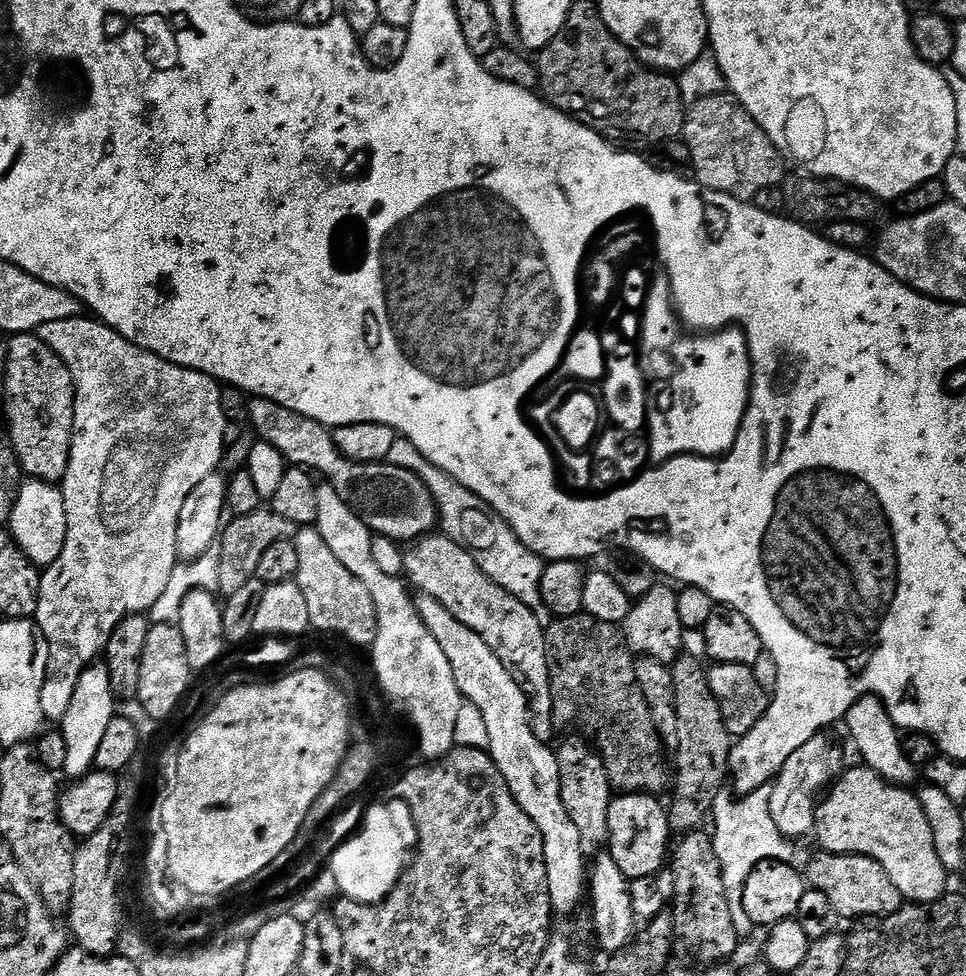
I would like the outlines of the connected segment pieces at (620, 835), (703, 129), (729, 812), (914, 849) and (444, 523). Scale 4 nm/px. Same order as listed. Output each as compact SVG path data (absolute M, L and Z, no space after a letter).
M625 792L613 795L608 815L607 851L611 852L618 870L626 874L628 881L655 877L660 867L665 867L670 856L670 829L668 808L660 805L655 795L646 792Z
M731 95L704 97L687 109L682 139L690 150L696 183L712 192L754 198L758 190L779 188L786 179L785 157L754 118Z
M771 783L763 784L756 791L737 797L737 802L734 802L733 798L728 795L727 791L723 791L715 799L715 810L712 815L712 820L715 821L712 841L722 870L723 886L726 888L727 901L730 902L736 935L744 938L756 928L750 922L748 913L741 906L746 878L764 860L791 863L794 860L794 848L791 845L793 843L778 830L773 815L770 814L769 802L773 796Z
M867 766L852 768L844 772L836 780L836 785L816 806L816 826L814 837L825 852L844 854L846 856L872 856L886 874L890 874L890 882L898 886L905 901L912 904L929 904L940 899L949 891L950 874L942 866L942 858L938 858L938 850L934 850L934 834L930 830L930 822L926 822L926 810L922 810L922 802L915 791L899 784L884 780L876 771Z
M398 438L390 450L387 463L402 466L402 470L410 470L414 474L418 474L418 478L422 478L422 482L426 482L428 492L436 503L438 524L443 535L450 537L454 542L458 542L458 546L466 549L470 558L474 558L474 562L478 562L482 574L486 574L486 578L498 582L498 586L502 586L502 590L514 594L514 598L518 598L518 602L522 602L522 606L529 608L540 624L547 626L552 623L554 619L552 612L544 605L540 597L540 583L546 563L543 556L528 549L516 537L512 527L489 504L482 502L482 498L478 498L473 492L466 490L466 486L458 483L453 476L447 476L445 472L435 468L422 454L422 450L418 450L418 446L414 446L414 442Z

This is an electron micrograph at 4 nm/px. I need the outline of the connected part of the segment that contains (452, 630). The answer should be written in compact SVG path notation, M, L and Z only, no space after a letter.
M421 595L415 597L415 602L418 614L422 614L422 622L426 622L426 630L438 638L438 646L442 646L442 651L446 653L461 697L482 710L486 731L490 733L487 751L492 761L498 770L502 770L502 778L506 778L518 806L526 810L542 834L553 913L574 911L580 899L586 896L586 854L582 850L578 826L570 822L570 814L566 814L566 806L562 806L556 752L548 749L545 741L534 738L530 726L532 713L528 710L526 694L518 686L510 669L502 666L483 638L474 634L470 626L462 626L462 622L458 622L458 618L454 618L454 614L442 606L442 602L434 602L434 598Z

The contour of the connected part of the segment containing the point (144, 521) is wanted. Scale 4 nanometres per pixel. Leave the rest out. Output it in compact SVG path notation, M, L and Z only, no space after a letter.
M81 314L74 318L62 318L59 322L46 322L46 326L38 329L38 335L42 342L46 342L46 346L50 346L50 350L54 350L54 354L58 354L58 358L62 358L62 362L70 370L76 387L72 449L68 469L62 481L66 506L66 546L62 546L62 554L58 554L56 561L43 569L38 594L38 610L34 617L36 625L40 627L48 643L48 665L46 678L42 682L42 714L45 721L59 722L64 719L66 709L70 706L70 698L74 698L74 686L78 686L78 678L82 678L89 664L103 653L110 634L114 634L114 626L118 626L118 622L122 622L122 618L127 616L139 612L147 613L154 606L154 602L162 598L162 593L170 583L170 574L174 574L178 563L176 555L178 514L182 514L182 505L186 503L186 498L190 498L190 490L194 490L194 486L198 486L202 478L206 478L221 467L220 459L226 453L223 431L229 421L222 414L221 385L213 376L207 376L193 368L183 368L150 350L139 348L126 338L122 338L120 332L107 328L95 318Z

